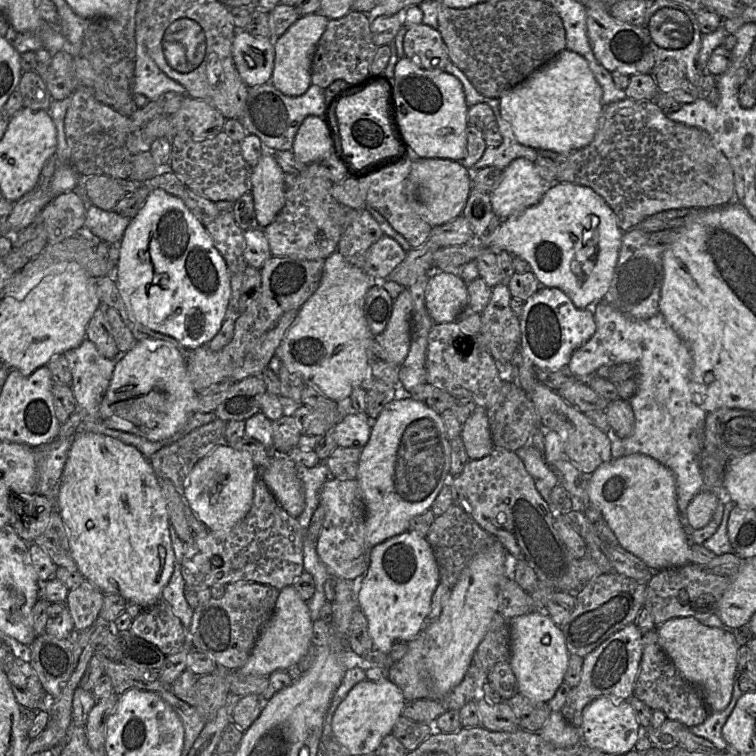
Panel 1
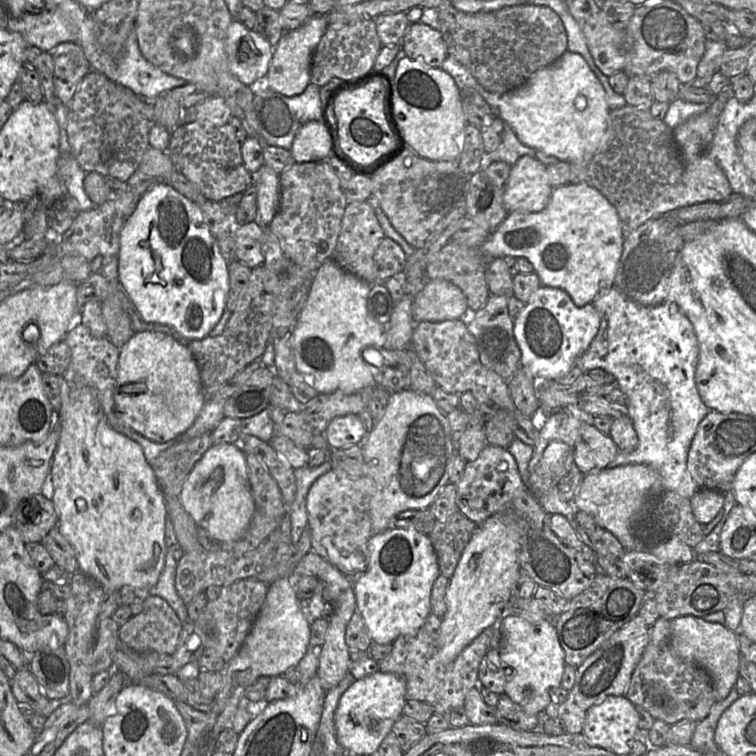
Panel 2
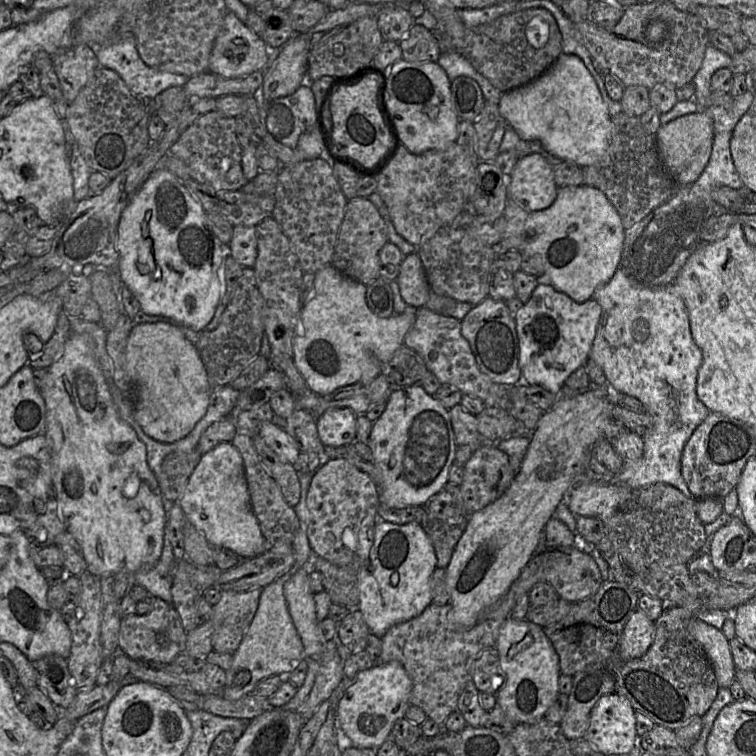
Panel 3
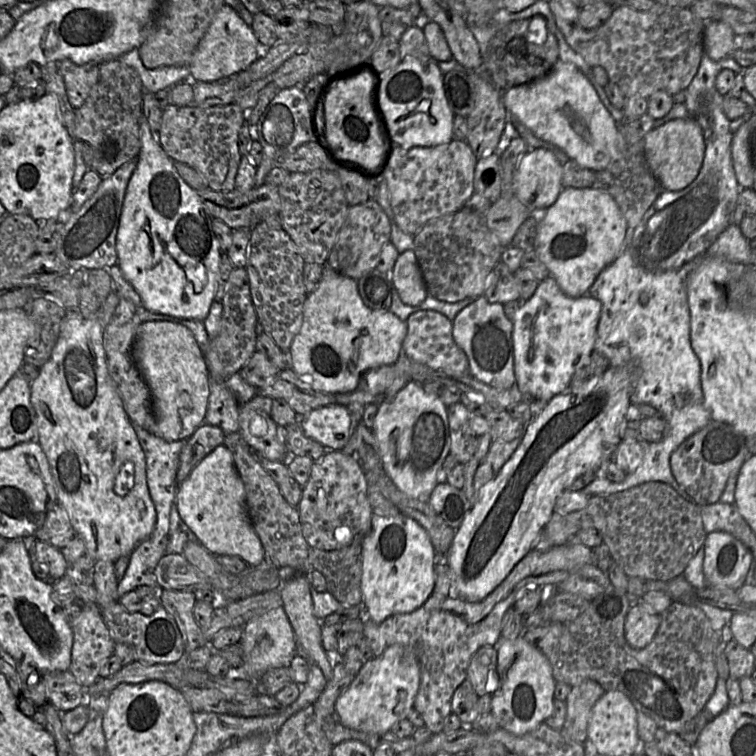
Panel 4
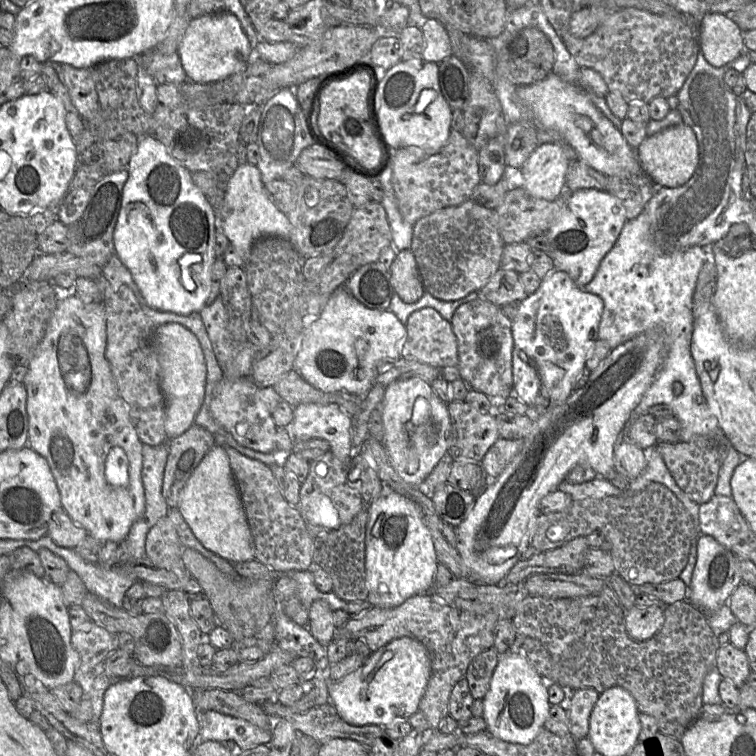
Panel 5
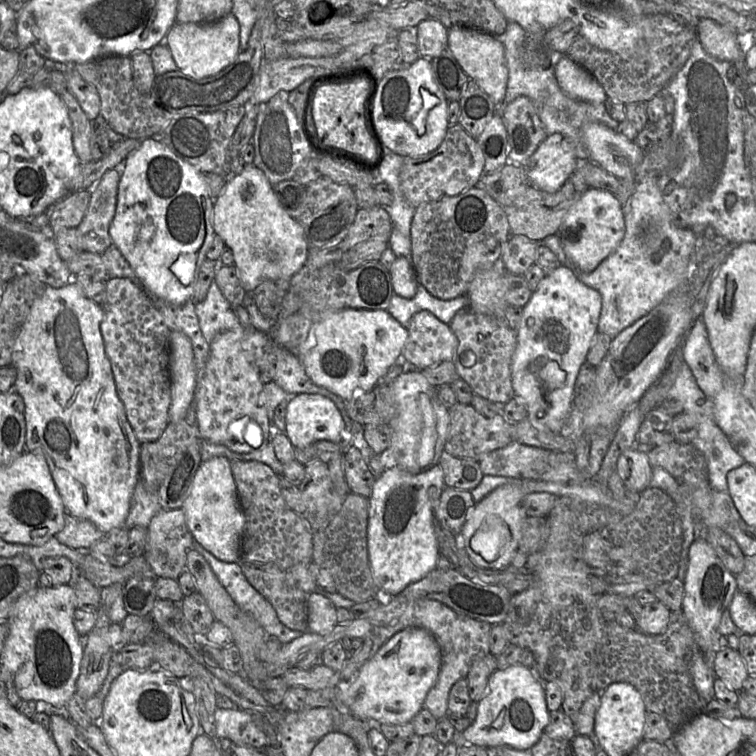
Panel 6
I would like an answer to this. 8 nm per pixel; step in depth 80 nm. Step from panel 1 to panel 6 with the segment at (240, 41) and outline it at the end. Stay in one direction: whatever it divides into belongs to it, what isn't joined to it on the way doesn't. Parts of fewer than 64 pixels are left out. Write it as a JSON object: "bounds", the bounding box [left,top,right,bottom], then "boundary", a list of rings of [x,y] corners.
{"bounds":[164,14,240,79],"boundary":[[[233,14],[208,24],[175,23],[164,39],[173,59],[184,75],[201,79],[215,75],[230,65],[239,54],[240,27]]]}

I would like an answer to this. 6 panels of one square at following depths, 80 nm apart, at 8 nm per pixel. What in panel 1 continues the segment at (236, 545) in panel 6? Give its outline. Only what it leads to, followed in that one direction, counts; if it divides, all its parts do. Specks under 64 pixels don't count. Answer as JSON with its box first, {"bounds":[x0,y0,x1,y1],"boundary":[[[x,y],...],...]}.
{"bounds":[182,444,257,531],"boundary":[[[221,444],[195,464],[187,477],[182,495],[208,529],[228,531],[249,512],[257,477],[257,467],[249,453],[235,449],[230,444]]]}

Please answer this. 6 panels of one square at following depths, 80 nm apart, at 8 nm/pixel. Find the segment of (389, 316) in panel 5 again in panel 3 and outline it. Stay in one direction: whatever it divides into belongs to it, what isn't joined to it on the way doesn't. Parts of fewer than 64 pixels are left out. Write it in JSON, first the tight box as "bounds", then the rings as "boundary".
{"bounds":[293,264,418,395],"boundary":[[[332,264],[316,272],[313,290],[302,307],[293,340],[293,361],[309,389],[317,395],[327,395],[353,384],[370,383],[403,345],[404,338],[415,322],[418,308],[408,305],[402,314],[382,318],[373,313],[366,302],[367,285],[345,276]]]}

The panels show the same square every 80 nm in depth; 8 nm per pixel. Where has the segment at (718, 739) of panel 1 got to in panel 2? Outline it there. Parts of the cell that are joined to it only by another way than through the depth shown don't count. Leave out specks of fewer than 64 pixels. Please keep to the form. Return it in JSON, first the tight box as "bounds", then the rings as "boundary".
{"bounds":[690,686,740,753],"boundary":[[[733,686],[726,698],[717,700],[713,704],[708,715],[700,722],[697,722],[690,742],[691,748],[699,753],[717,751],[719,749],[714,741],[717,722],[722,713],[739,697],[740,695],[735,686]]]}

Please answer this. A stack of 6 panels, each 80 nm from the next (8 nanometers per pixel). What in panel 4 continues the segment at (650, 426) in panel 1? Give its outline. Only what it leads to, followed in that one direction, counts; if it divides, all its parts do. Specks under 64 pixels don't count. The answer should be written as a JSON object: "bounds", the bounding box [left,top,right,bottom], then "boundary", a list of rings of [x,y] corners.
{"bounds":[582,228,713,502],"boundary":[[[627,228],[623,250],[600,272],[588,291],[588,295],[602,303],[594,350],[602,353],[610,366],[635,365],[638,380],[631,402],[654,406],[666,420],[668,432],[662,440],[646,444],[642,463],[622,482],[597,477],[582,491],[590,497],[609,495],[645,482],[661,481],[672,486],[684,499],[694,502],[673,476],[670,456],[680,444],[713,420],[704,405],[700,362],[691,346],[687,289],[689,275],[704,254],[678,269],[650,271],[638,262],[631,246],[633,231]]]}

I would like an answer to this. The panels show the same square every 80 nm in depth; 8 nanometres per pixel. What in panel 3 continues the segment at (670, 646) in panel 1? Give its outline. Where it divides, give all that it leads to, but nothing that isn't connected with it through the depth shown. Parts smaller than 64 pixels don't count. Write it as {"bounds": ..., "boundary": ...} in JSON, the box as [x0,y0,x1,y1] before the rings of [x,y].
{"bounds":[688,617,736,688],"boundary":[[[696,617],[688,624],[688,631],[704,650],[714,670],[718,686],[729,688],[736,673],[729,640],[721,629]]]}

